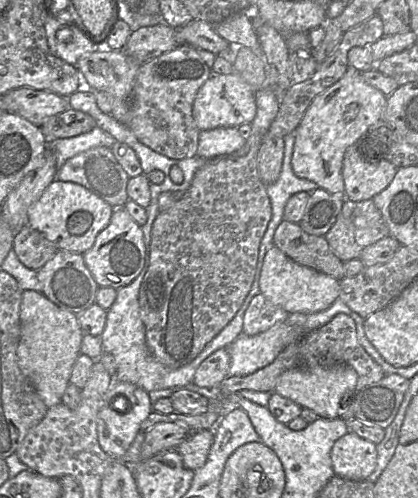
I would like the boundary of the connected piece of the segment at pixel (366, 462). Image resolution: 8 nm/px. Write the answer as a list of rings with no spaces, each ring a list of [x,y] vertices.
[[[347,432],[334,443],[331,461],[335,475],[353,481],[366,480],[376,467],[376,445],[357,434]]]

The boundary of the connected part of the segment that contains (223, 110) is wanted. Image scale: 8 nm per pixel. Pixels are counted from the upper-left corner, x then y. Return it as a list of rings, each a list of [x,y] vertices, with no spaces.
[[[235,71],[225,75],[211,73],[195,96],[192,115],[200,131],[251,123],[256,115],[255,92]]]

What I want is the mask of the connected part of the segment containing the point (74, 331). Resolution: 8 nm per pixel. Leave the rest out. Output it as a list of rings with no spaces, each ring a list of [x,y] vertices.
[[[22,292],[17,363],[48,409],[62,403],[62,396],[70,383],[72,367],[81,354],[83,334],[75,313],[60,308],[42,292]]]

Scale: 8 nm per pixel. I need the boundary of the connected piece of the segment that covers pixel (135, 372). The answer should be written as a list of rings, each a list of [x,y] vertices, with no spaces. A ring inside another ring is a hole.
[[[143,233],[143,240],[145,244],[145,257],[141,272],[131,283],[117,290],[115,301],[107,310],[105,328],[100,335],[102,353],[108,353],[114,357],[117,366],[116,372],[112,376],[114,381],[132,383],[144,389],[148,393],[168,388],[186,388],[189,383],[192,383],[197,368],[210,354],[221,348],[228,347],[237,338],[237,336],[243,332],[244,313],[252,298],[260,292],[259,277],[263,259],[258,259],[255,277],[250,291],[245,297],[241,307],[229,323],[222,328],[222,330],[204,347],[193,361],[179,368],[169,368],[157,361],[149,351],[146,344],[145,327],[139,313],[139,290],[147,271],[145,270],[145,264],[147,261],[145,233]]]

